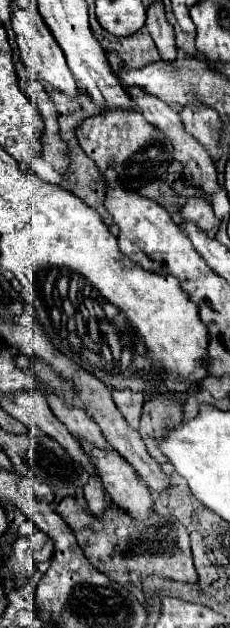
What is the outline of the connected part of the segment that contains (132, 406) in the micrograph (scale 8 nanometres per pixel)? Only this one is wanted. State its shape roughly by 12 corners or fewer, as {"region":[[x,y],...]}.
{"region":[[112,389],[112,399],[130,427],[138,429],[144,395]]}

